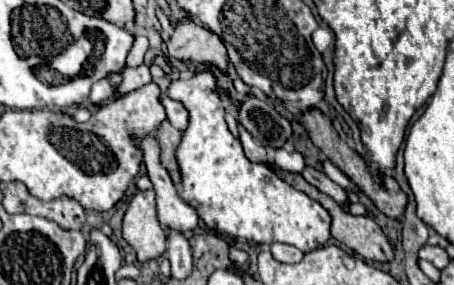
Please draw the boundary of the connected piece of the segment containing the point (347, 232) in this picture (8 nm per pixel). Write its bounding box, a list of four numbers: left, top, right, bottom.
[276,169,394,263]

